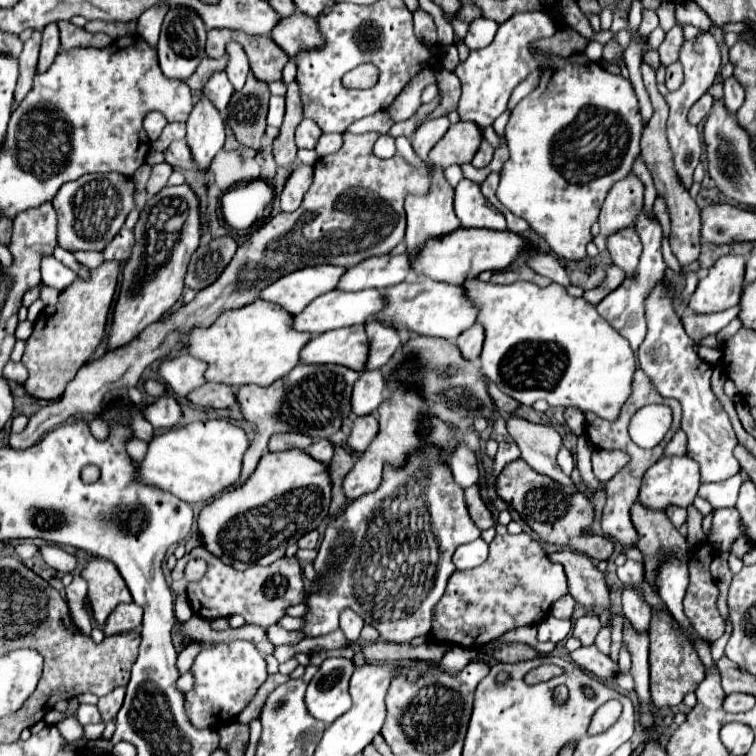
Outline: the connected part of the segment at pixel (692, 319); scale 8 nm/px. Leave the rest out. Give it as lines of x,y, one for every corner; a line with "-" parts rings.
733,306
729,310
723,312
715,312
715,314
687,314
681,318
685,332
693,338
693,340
701,340
707,334
717,334
721,328
725,328
733,318
737,318
739,314
739,306

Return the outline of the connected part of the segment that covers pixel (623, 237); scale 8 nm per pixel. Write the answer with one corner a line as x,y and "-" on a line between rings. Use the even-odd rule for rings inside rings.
633,228
621,230
619,234
613,234
607,238
607,246
613,258
613,264
619,266
627,278
633,278
637,266
639,266
639,254
641,254
641,242

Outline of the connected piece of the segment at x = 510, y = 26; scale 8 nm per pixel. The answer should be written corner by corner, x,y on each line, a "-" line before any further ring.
521,12
503,22
495,34
495,40
483,50
471,50
465,62
459,62
455,68
457,78
461,80
461,100
457,112
461,120
475,122
481,130
493,124
497,116
507,110
507,102
517,84
521,84
535,68
537,62
529,52
529,44
541,38
549,38
557,32
555,22
543,12

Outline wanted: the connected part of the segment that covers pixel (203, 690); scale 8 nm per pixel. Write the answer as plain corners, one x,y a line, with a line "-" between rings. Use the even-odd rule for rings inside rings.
187,638
181,642
181,648
189,648
189,646
201,646
199,654
193,660
191,666
191,674
193,674
193,688
191,692
185,694
185,702
187,702
187,716
191,718
193,726
199,726
199,730
219,730
225,724
237,720
237,716
241,714
241,710
253,700
255,692
259,690
259,686
267,680
267,662
263,658
263,654
255,648
253,642
247,640
231,640
231,642
199,642
193,638

